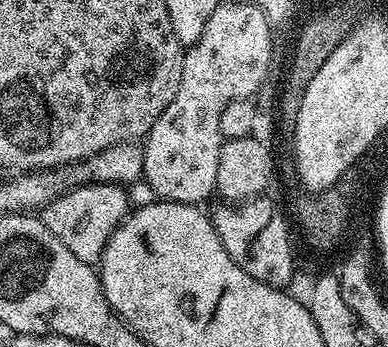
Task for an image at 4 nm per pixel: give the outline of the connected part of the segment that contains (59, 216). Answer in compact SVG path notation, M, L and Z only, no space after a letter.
M79 184L54 198L42 210L44 225L82 262L99 265L106 242L130 211L127 191L118 184Z

